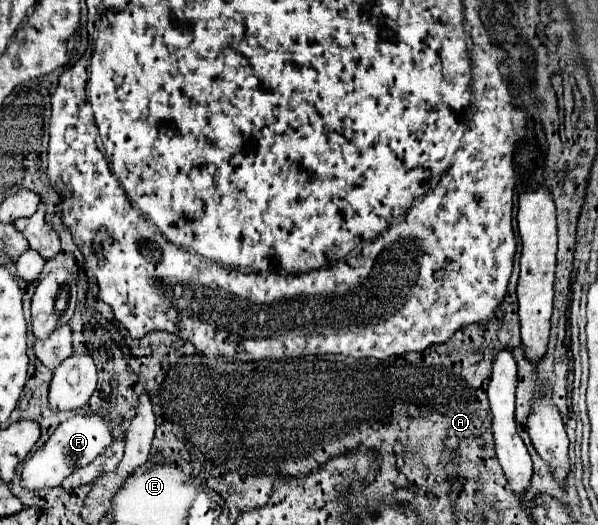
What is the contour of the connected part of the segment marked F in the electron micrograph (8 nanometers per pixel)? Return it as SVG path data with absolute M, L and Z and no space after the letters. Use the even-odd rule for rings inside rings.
M80 413L74 415L70 419L66 419L64 423L60 423L56 427L56 431L52 433L52 437L46 441L46 445L42 449L38 449L26 463L22 469L22 485L30 491L38 491L44 487L58 487L62 485L62 481L74 471L74 467L82 467L88 465L96 455L102 453L102 449L106 445L110 445L112 435L110 429L114 425L122 423L120 417L116 419L108 419L100 413Z

